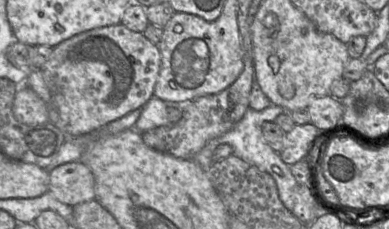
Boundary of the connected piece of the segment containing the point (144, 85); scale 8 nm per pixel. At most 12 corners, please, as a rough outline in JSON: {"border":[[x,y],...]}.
{"border":[[120,23],[53,48],[40,69],[77,137],[154,96],[161,53]]}

